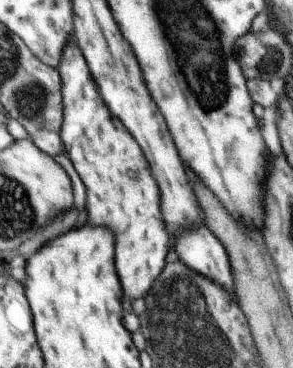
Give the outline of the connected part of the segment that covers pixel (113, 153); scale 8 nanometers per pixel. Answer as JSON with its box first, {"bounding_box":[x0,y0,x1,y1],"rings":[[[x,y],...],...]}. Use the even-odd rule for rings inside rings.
{"bounding_box":[58,43,173,301],"rings":[[[78,43],[66,44],[58,70],[62,76],[62,98],[64,100],[62,138],[67,155],[86,184],[88,192],[86,206],[89,208],[89,218],[93,224],[109,226],[117,234],[117,270],[119,270],[121,282],[125,284],[126,296],[131,301],[145,298],[168,265],[167,254],[169,254],[169,249],[173,248],[172,236],[164,221],[160,183],[155,180],[137,139],[133,138],[131,132],[125,128],[125,123],[112,113],[105,102],[100,86],[94,79],[87,58]]]}

